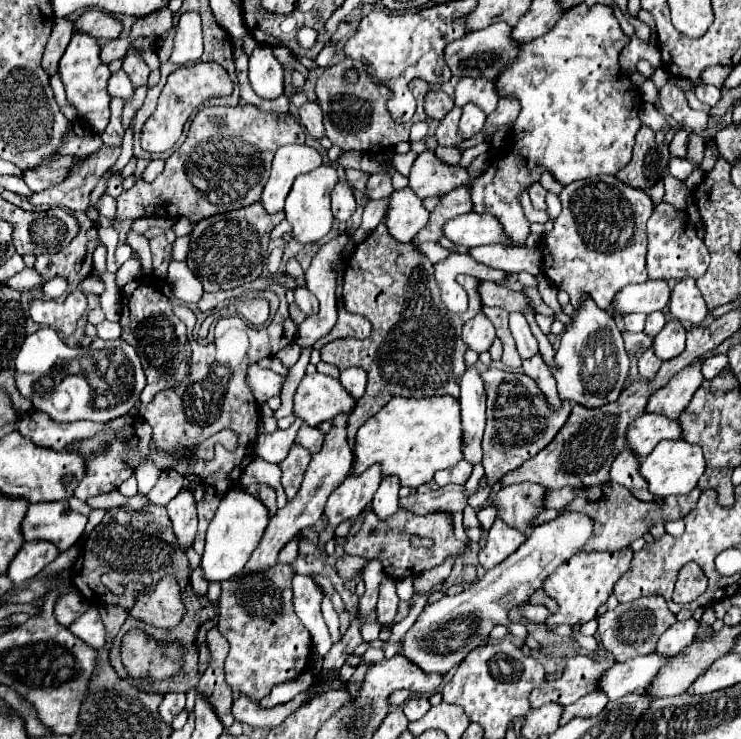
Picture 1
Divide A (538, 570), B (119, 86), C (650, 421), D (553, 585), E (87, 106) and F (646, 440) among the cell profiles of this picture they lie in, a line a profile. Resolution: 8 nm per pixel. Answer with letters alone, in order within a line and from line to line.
A
B
C F
D
E

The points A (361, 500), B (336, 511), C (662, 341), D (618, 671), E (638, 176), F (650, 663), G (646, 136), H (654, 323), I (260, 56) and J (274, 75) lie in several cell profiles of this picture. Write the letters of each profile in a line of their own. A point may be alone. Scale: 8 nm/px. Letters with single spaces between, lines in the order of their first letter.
A B
C
D F
E G
H
I J

